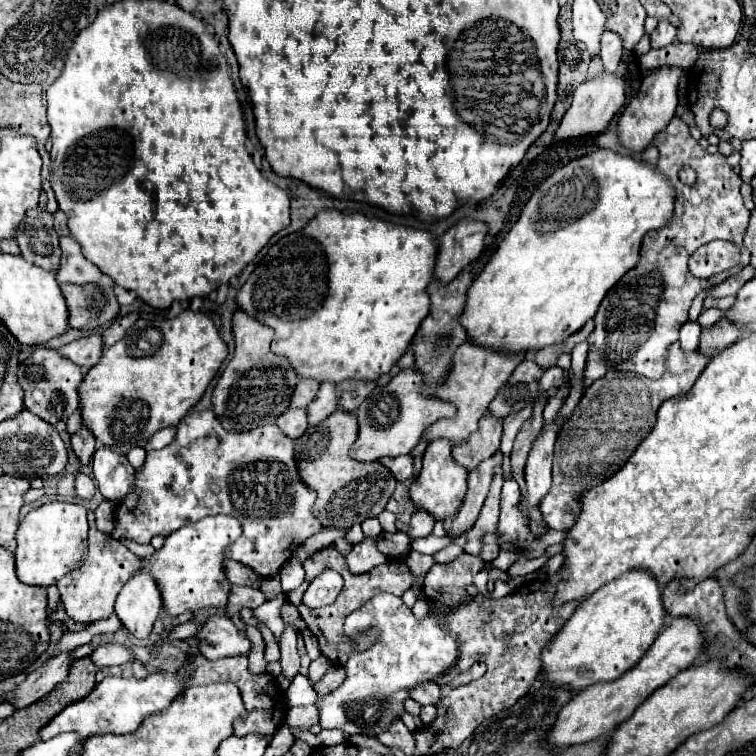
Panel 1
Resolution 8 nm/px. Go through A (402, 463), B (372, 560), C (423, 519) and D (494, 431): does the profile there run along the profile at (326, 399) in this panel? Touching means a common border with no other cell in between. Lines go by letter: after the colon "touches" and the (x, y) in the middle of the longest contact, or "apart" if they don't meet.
A: apart
B: apart
C: apart
D: apart

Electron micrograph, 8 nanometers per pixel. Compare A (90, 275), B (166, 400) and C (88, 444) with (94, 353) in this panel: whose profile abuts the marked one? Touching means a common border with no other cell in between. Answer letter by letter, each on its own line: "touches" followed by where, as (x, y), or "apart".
A: apart
B: touches (97, 362)
C: apart

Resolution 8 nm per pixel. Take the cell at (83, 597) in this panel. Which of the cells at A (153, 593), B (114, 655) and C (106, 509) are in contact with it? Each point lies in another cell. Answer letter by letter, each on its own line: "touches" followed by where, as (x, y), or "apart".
A: touches (121, 589)
B: apart
C: touches (102, 531)

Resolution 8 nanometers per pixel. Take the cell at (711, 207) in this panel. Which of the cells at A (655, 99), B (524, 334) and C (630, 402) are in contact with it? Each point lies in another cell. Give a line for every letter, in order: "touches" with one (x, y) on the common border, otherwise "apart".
A: touches (663, 130)
B: touches (643, 236)
C: touches (638, 373)

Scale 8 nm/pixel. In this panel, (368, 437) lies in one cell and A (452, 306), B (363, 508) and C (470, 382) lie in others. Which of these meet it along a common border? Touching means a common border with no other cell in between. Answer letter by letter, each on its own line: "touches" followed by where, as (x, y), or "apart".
A: touches (422, 383)
B: touches (354, 441)
C: touches (441, 418)

